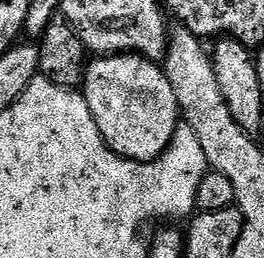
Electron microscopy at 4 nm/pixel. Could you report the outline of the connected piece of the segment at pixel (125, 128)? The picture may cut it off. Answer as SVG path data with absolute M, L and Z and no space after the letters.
M133 51L121 55L98 55L89 62L85 70L84 78L84 96L96 119L104 139L110 144L110 148L116 150L121 157L131 157L134 161L155 161L157 157L170 146L170 140L174 138L180 124L180 106L176 97L176 91L172 83L166 78L165 68L157 60L151 59L145 55L139 55Z

